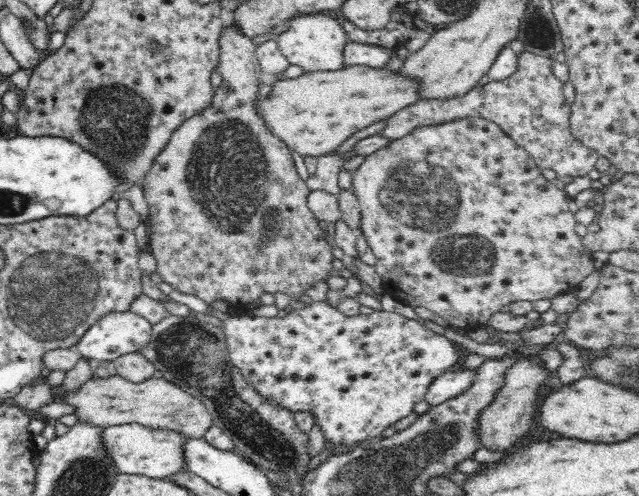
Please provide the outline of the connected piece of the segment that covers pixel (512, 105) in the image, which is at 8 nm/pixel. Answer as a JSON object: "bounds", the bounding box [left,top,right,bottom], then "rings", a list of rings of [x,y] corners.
{"bounds":[377,52,600,177],"rings":[[[525,52],[518,55],[517,73],[505,81],[478,85],[464,95],[449,99],[426,99],[402,109],[387,119],[377,136],[393,141],[419,126],[437,125],[461,117],[485,117],[494,121],[519,147],[525,149],[540,168],[553,169],[558,177],[587,176],[600,156],[580,143],[570,130],[571,104],[563,94],[564,83],[552,73],[555,59]]]}

